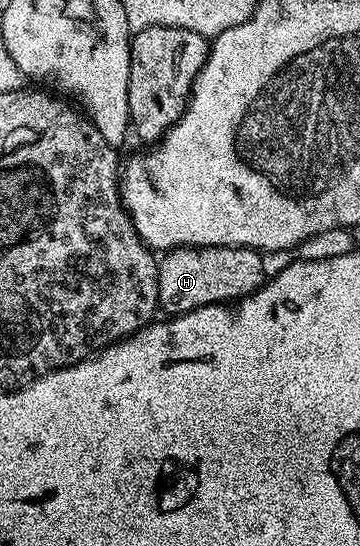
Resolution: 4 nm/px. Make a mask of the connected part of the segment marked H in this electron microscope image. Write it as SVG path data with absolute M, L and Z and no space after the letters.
M209 247L206 249L176 249L158 260L159 305L167 317L184 315L214 303L229 303L251 295L265 282L264 256L251 247Z

